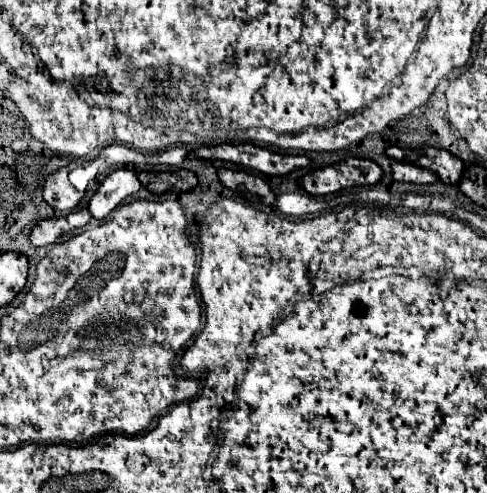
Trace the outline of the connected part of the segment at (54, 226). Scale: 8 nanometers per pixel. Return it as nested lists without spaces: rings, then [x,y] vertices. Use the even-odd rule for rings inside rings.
[[[45,219],[31,231],[31,243],[35,247],[45,247],[57,243],[65,233],[65,219]]]

